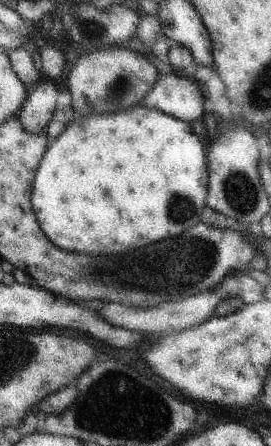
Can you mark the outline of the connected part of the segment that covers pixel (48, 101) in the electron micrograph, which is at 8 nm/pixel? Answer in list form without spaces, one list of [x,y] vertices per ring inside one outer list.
[[[40,78],[32,89],[28,90],[26,101],[22,106],[18,118],[22,127],[29,134],[46,131],[48,124],[57,110],[58,85],[57,81]]]

